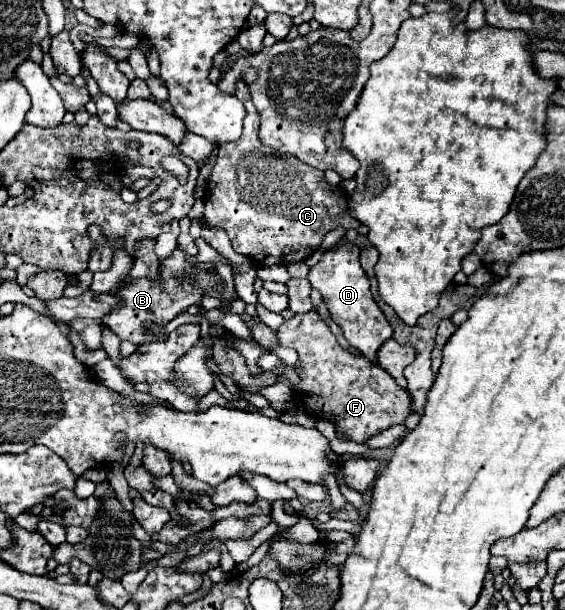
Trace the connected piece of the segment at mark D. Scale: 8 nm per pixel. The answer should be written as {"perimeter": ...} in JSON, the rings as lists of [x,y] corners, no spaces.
{"perimeter":[[[342,237],[334,247],[322,253],[320,261],[310,269],[308,281],[314,289],[322,293],[322,299],[332,319],[344,331],[348,343],[356,347],[366,359],[376,361],[376,351],[386,339],[392,337],[392,327],[370,293],[370,281],[358,263],[358,255],[360,255],[360,247],[348,241],[346,237]]]}

